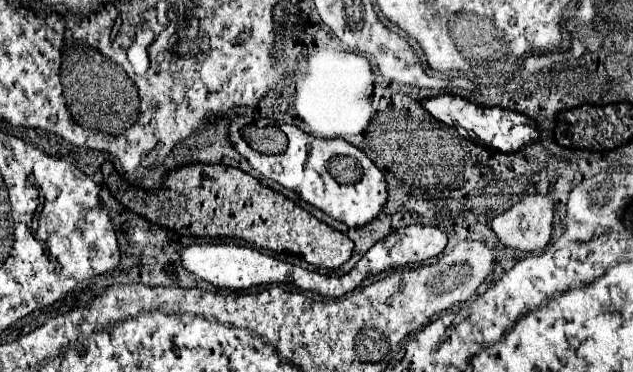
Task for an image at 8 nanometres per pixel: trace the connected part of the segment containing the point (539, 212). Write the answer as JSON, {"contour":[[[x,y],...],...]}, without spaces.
{"contour":[[[527,195],[523,201],[513,205],[509,211],[497,215],[491,223],[495,235],[499,241],[507,247],[513,247],[517,251],[543,251],[545,245],[551,241],[553,235],[553,213],[555,213],[555,203],[547,195]]]}

